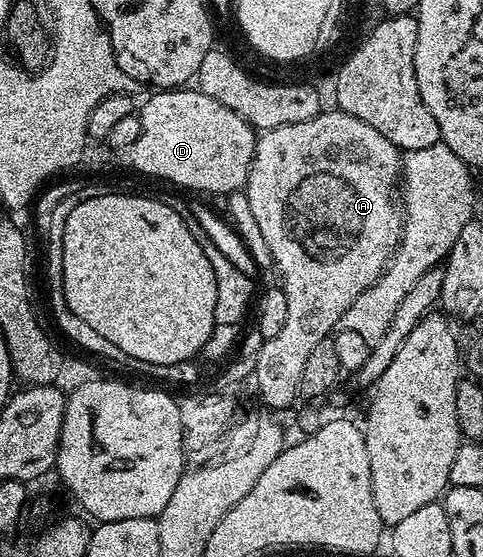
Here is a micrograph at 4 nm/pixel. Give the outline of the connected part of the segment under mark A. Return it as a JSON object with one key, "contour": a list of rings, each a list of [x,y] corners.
{"contour":[[[323,111],[315,115],[307,123],[287,123],[283,127],[264,130],[257,137],[257,146],[253,151],[253,162],[249,167],[249,177],[245,180],[243,192],[247,195],[247,203],[251,203],[251,211],[255,214],[255,223],[259,223],[259,231],[263,235],[265,249],[273,256],[273,261],[277,264],[277,269],[281,272],[280,288],[285,290],[287,295],[287,323],[283,323],[283,328],[279,335],[265,338],[263,347],[259,351],[259,360],[255,363],[253,372],[253,384],[262,399],[262,401],[273,409],[285,409],[294,399],[298,398],[299,379],[303,379],[303,367],[307,364],[307,355],[311,355],[315,343],[326,340],[340,326],[341,316],[371,287],[381,278],[388,264],[393,259],[397,251],[397,244],[401,240],[401,231],[403,228],[403,209],[395,196],[395,190],[399,185],[399,174],[401,172],[402,154],[397,146],[391,143],[391,139],[383,139],[375,127],[367,127],[355,115],[347,115],[340,111]]]}

